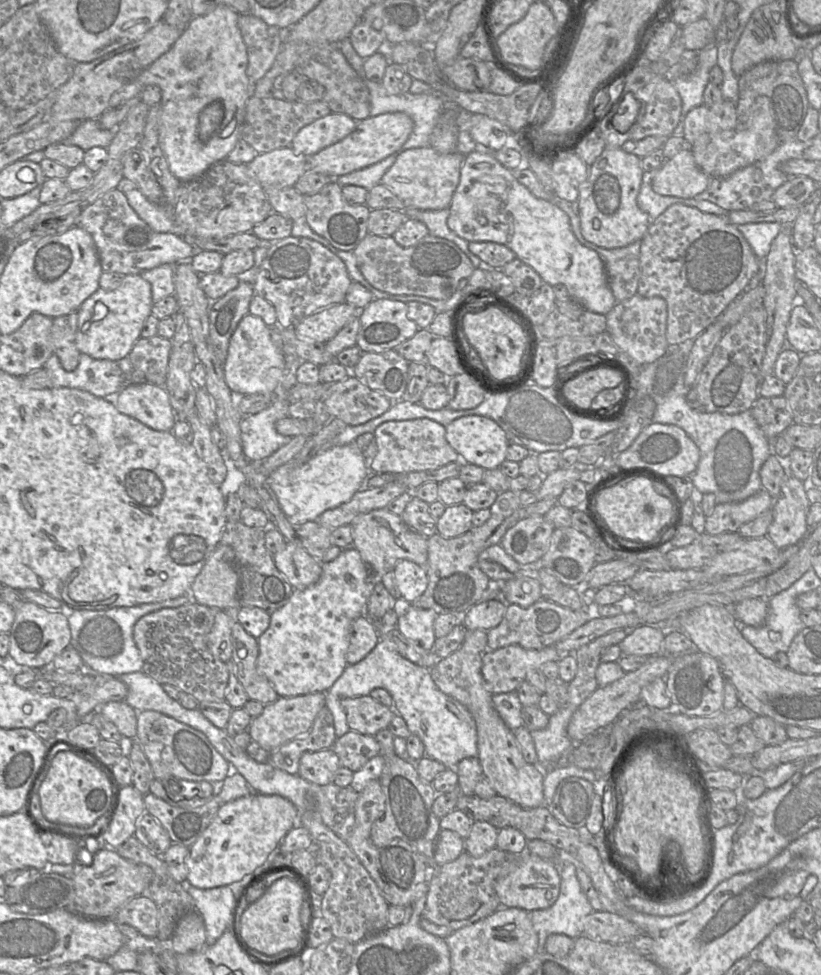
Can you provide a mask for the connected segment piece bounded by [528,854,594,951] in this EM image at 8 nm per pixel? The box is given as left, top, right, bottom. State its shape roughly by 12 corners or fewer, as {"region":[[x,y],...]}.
{"region":[[561,857],[560,893],[546,909],[528,911],[545,951],[551,934],[583,935],[594,911],[574,861]]}

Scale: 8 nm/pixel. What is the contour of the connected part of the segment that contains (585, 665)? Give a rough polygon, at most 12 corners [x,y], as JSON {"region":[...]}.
{"region":[[614,630],[574,652],[568,702],[579,707],[599,687],[602,652],[629,631]]}

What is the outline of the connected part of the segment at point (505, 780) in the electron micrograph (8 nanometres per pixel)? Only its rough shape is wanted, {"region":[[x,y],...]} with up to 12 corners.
{"region":[[462,646],[430,668],[472,714],[478,759],[497,794],[544,805],[528,763],[492,702],[482,654]]}

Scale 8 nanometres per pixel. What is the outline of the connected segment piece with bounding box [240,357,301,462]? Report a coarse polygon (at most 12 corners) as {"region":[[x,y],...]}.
{"region":[[285,358],[272,404],[242,418],[248,461],[261,462],[291,440],[275,424],[289,417],[287,392],[300,359]]}

